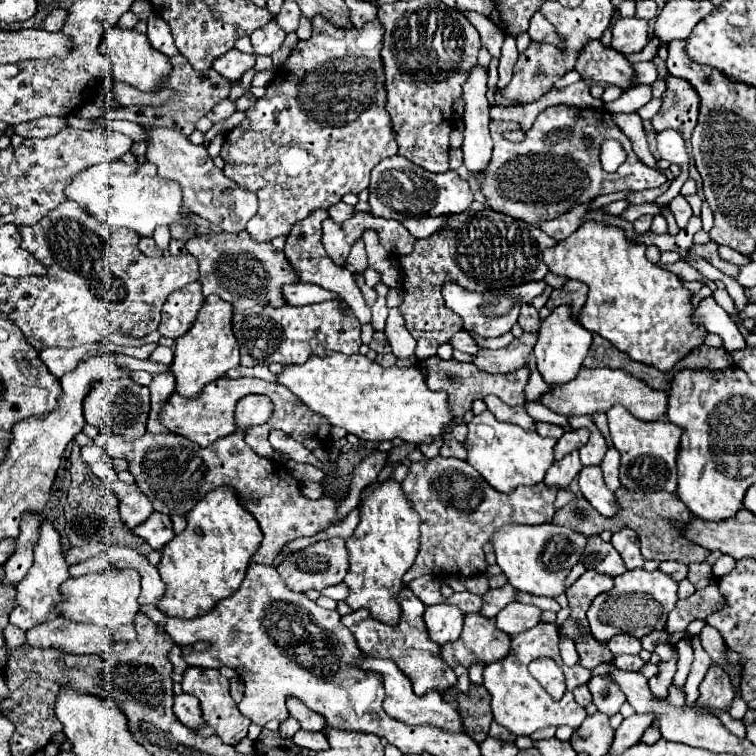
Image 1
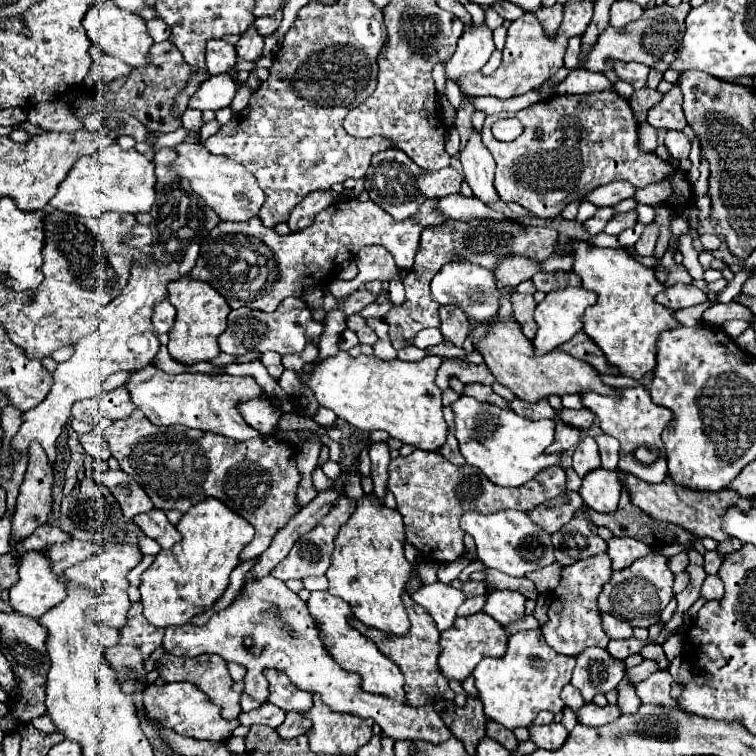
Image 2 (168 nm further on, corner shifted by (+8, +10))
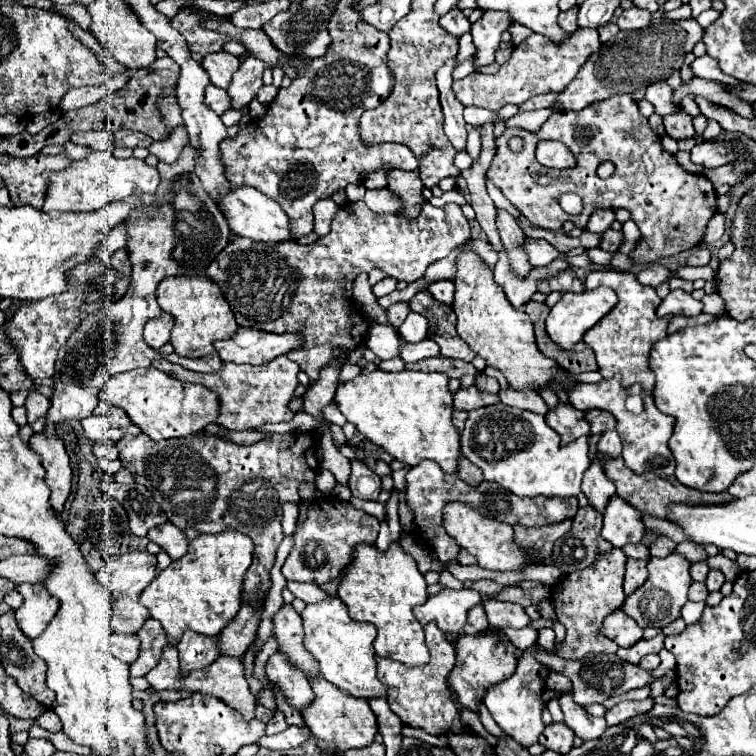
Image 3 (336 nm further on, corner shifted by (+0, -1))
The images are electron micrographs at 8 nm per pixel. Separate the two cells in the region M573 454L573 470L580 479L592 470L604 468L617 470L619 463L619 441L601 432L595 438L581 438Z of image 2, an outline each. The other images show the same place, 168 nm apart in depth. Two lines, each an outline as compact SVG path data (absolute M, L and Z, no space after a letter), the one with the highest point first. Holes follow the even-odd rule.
M601 432L595 437L601 457L601 468L615 471L619 463L619 441L606 433Z
M591 436L581 438L577 446L573 454L573 470L583 480L585 474L601 468L601 457L598 444Z

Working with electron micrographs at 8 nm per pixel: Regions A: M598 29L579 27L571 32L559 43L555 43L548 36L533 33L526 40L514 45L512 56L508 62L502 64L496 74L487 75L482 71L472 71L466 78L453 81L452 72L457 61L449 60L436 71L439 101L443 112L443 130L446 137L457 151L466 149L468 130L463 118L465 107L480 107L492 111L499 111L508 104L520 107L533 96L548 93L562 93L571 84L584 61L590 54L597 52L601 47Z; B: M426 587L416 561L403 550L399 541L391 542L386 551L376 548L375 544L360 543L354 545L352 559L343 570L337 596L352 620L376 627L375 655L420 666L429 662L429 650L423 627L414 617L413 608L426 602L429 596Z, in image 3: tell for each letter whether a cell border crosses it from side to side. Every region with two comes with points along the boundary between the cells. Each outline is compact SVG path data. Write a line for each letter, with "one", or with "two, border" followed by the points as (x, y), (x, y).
A: two, border (453, 81), (452, 91), (464, 107)
B: one

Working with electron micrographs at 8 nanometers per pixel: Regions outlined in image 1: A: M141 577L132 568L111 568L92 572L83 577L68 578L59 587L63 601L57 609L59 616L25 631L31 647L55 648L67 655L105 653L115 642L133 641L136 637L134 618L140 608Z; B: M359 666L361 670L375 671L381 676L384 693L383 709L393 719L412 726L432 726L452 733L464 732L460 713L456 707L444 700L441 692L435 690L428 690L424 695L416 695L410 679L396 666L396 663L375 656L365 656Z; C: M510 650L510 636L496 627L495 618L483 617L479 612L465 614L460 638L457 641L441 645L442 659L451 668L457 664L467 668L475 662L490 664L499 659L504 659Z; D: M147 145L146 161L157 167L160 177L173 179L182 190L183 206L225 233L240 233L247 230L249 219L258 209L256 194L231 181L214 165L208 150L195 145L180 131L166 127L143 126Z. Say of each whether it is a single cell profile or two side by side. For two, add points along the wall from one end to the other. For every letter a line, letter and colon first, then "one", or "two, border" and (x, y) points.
A: two, border (59, 616), (79, 622), (97, 624), (115, 641)
B: one
C: one
D: one

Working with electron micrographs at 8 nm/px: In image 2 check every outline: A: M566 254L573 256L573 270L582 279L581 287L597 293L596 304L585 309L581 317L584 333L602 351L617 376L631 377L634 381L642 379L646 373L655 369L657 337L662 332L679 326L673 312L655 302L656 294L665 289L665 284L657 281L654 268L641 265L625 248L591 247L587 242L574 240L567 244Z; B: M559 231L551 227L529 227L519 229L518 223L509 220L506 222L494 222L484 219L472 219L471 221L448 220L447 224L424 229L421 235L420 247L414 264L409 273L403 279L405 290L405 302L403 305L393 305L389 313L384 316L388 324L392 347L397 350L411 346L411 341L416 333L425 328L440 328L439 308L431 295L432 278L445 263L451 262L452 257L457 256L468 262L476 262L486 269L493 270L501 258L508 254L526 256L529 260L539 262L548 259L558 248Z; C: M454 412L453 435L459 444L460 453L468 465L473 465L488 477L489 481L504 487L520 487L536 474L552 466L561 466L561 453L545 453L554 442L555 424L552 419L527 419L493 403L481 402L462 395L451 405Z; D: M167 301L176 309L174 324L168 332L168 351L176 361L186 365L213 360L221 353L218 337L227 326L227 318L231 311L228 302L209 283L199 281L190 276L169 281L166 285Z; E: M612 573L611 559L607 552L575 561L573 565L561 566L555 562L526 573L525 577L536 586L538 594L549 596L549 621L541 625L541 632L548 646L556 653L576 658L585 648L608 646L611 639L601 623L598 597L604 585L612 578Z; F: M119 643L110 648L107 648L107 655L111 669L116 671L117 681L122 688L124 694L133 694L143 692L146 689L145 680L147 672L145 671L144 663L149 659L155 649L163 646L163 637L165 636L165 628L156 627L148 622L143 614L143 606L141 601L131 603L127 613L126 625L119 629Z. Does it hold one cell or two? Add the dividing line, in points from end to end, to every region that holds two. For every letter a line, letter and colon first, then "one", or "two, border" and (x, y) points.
A: one
B: one
C: one
D: one
E: two, border (563, 566), (556, 585), (549, 595)
F: one

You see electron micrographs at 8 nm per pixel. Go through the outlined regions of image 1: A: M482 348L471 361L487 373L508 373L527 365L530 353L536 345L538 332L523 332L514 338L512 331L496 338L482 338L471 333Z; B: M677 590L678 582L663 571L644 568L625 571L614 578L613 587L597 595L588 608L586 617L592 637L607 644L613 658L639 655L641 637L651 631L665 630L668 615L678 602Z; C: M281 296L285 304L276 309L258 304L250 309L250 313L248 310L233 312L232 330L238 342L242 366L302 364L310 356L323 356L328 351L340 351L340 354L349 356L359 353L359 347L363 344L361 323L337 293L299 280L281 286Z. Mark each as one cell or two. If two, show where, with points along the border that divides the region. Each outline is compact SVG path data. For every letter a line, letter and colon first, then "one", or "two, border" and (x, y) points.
A: two, border (515, 338), (503, 347), (484, 347), (482, 349)
B: two, border (640, 639), (631, 634), (620, 632), (607, 644)
C: two, border (338, 298), (303, 305), (285, 304)

